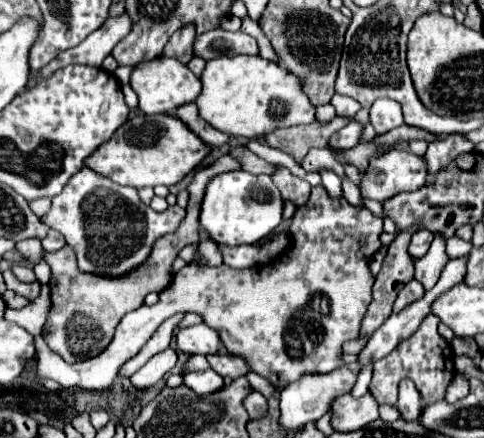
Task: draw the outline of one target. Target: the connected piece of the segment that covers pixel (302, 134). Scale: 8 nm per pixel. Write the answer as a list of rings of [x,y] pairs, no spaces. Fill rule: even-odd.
[[[336,117],[332,123],[310,123],[302,127],[286,127],[286,129],[274,129],[274,133],[266,133],[264,143],[280,149],[294,157],[298,165],[302,165],[302,159],[306,157],[310,147],[326,147],[328,139],[334,131],[342,129],[348,121]]]

